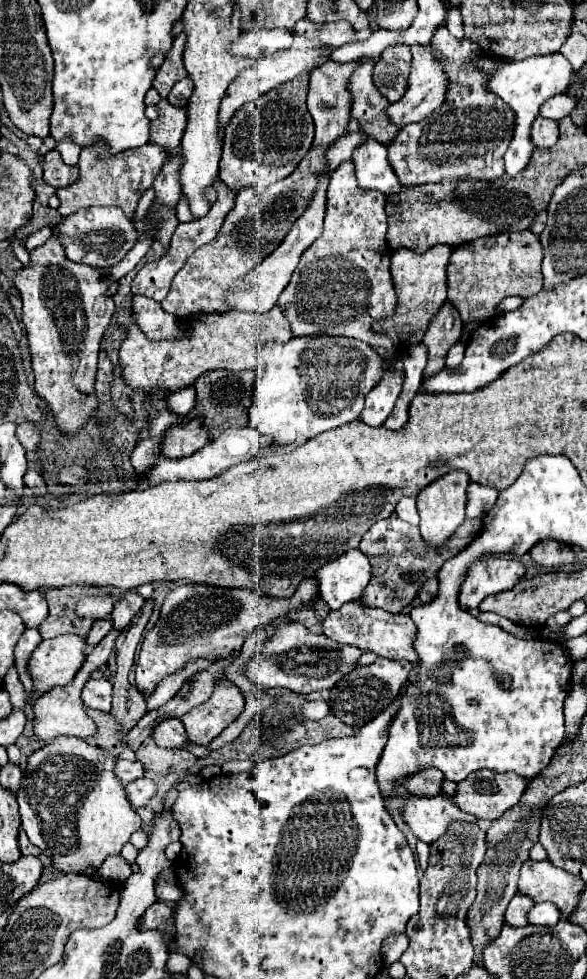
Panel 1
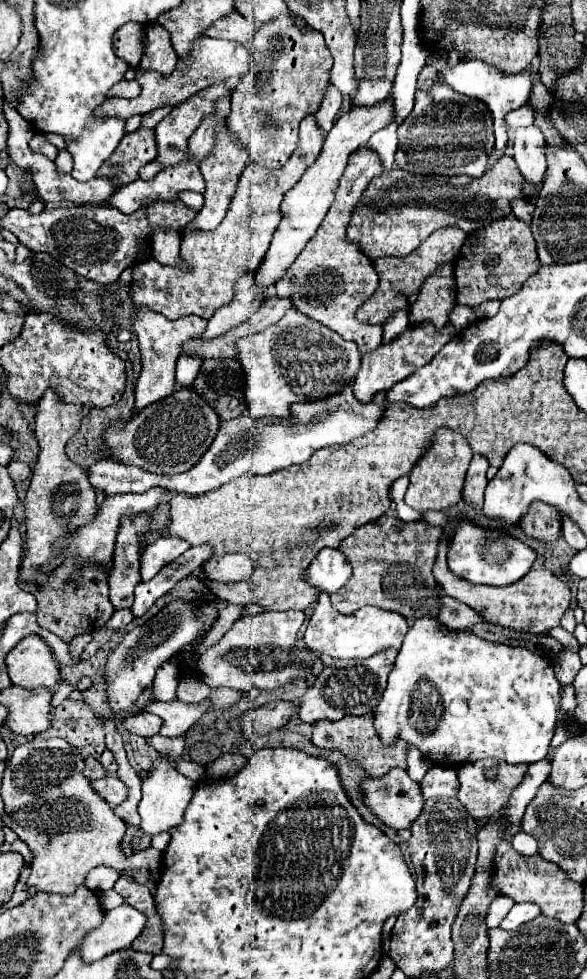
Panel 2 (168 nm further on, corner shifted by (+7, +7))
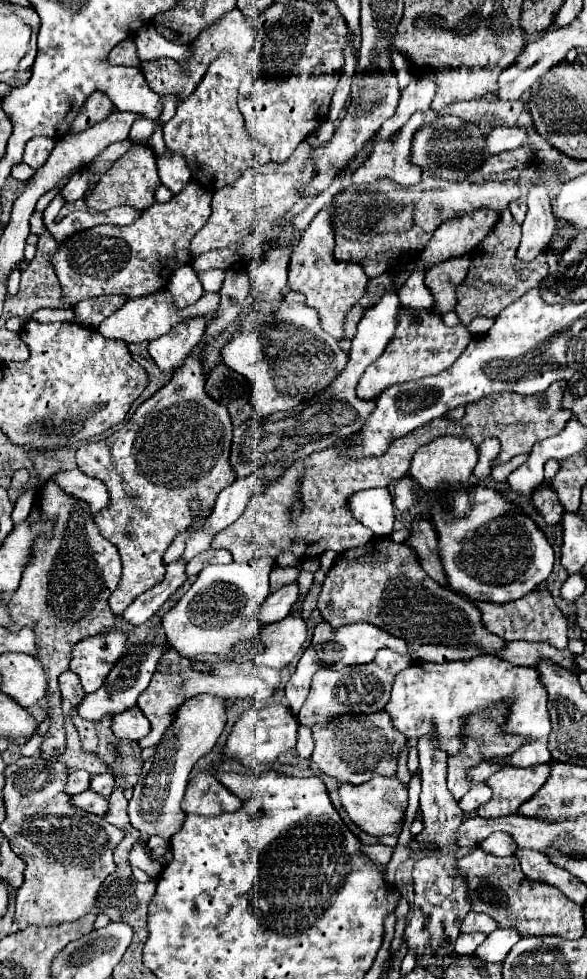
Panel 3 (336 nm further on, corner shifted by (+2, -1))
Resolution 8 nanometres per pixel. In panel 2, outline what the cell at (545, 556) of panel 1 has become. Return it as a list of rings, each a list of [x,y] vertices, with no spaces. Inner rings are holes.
[[[532,501],[528,513],[522,515],[520,525],[528,537],[554,543],[554,539],[560,537],[560,511],[548,503]]]

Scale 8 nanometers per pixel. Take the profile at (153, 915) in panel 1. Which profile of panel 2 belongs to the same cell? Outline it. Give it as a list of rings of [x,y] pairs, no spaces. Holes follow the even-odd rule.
[[[120,905],[104,913],[104,921],[94,927],[76,947],[84,963],[100,961],[102,957],[130,947],[146,925],[146,917],[130,905]]]

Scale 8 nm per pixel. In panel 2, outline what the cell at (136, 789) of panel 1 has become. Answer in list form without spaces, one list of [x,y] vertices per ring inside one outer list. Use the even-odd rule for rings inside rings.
[[[108,775],[108,777],[102,777],[102,779],[98,779],[98,781],[92,781],[92,789],[94,789],[110,807],[120,805],[120,803],[124,801],[126,793],[128,793],[126,785],[124,785],[118,777],[114,777],[114,775]]]

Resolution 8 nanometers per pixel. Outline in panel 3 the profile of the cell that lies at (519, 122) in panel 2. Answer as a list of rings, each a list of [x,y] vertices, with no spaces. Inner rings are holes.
[[[497,127],[487,135],[487,151],[501,153],[523,145],[527,139],[527,131],[521,127]]]

